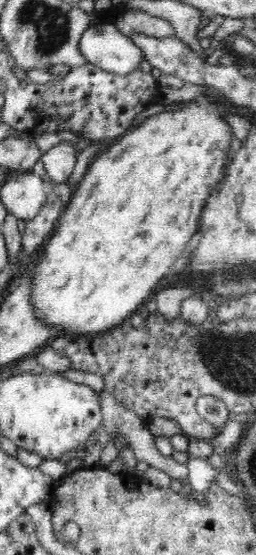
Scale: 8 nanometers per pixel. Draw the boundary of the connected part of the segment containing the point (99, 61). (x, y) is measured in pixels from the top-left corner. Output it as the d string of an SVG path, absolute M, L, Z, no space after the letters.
M106 23L90 27L80 37L78 49L88 64L122 76L140 70L141 60L146 59L130 37Z

